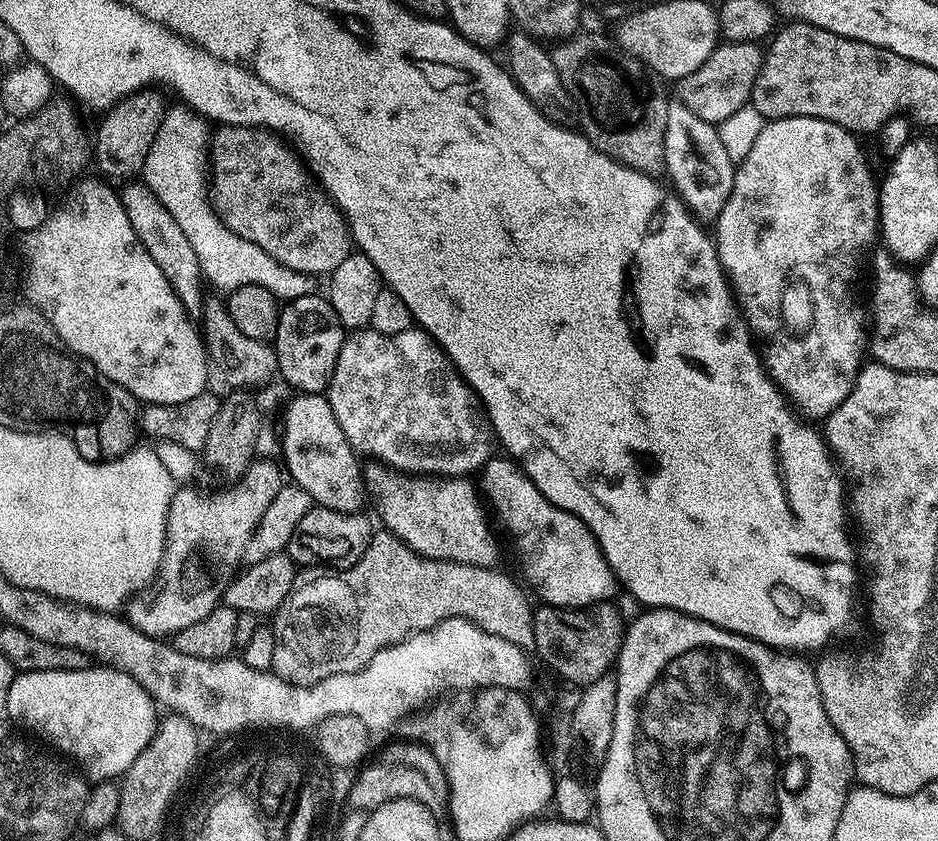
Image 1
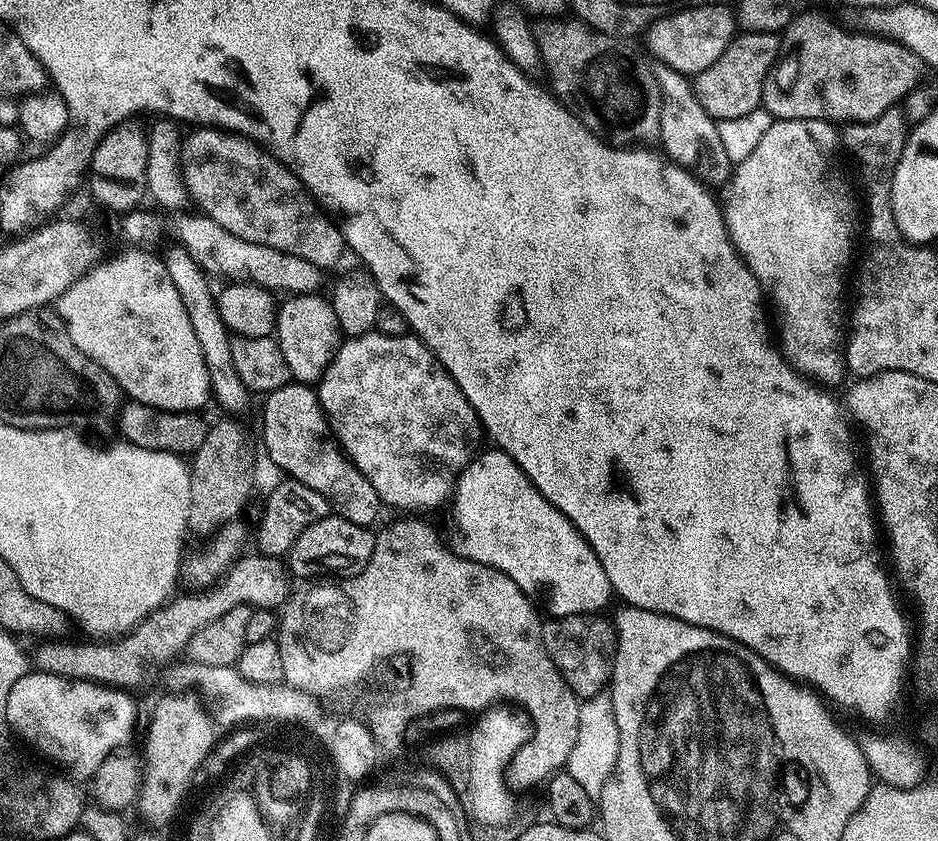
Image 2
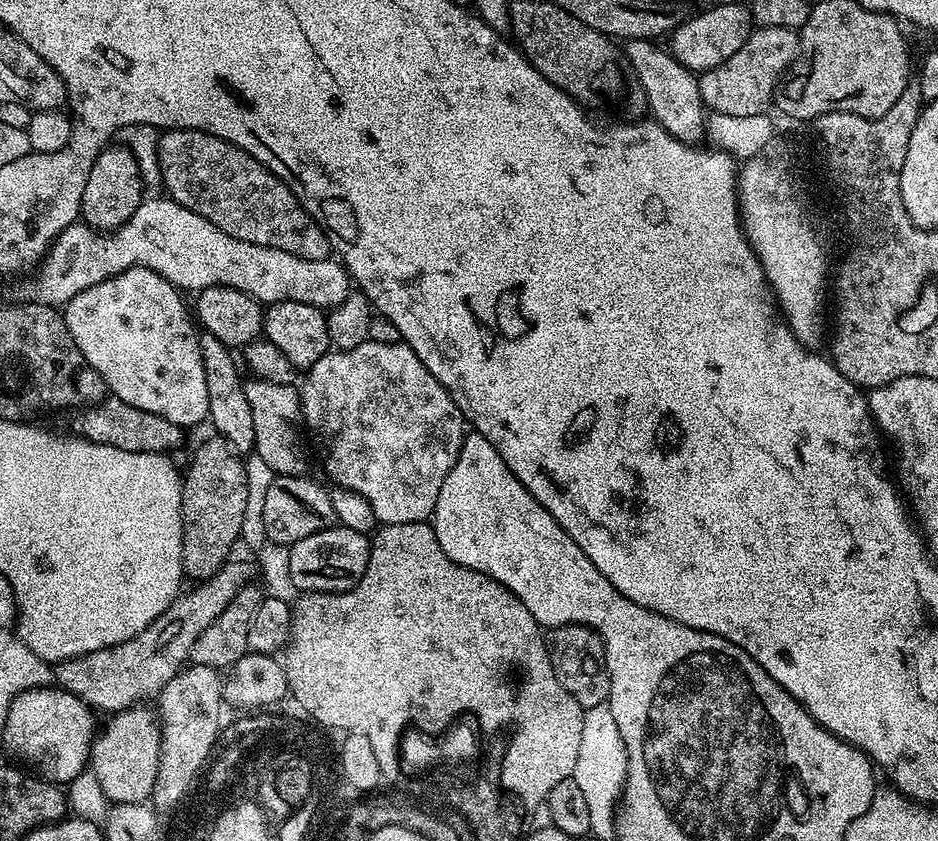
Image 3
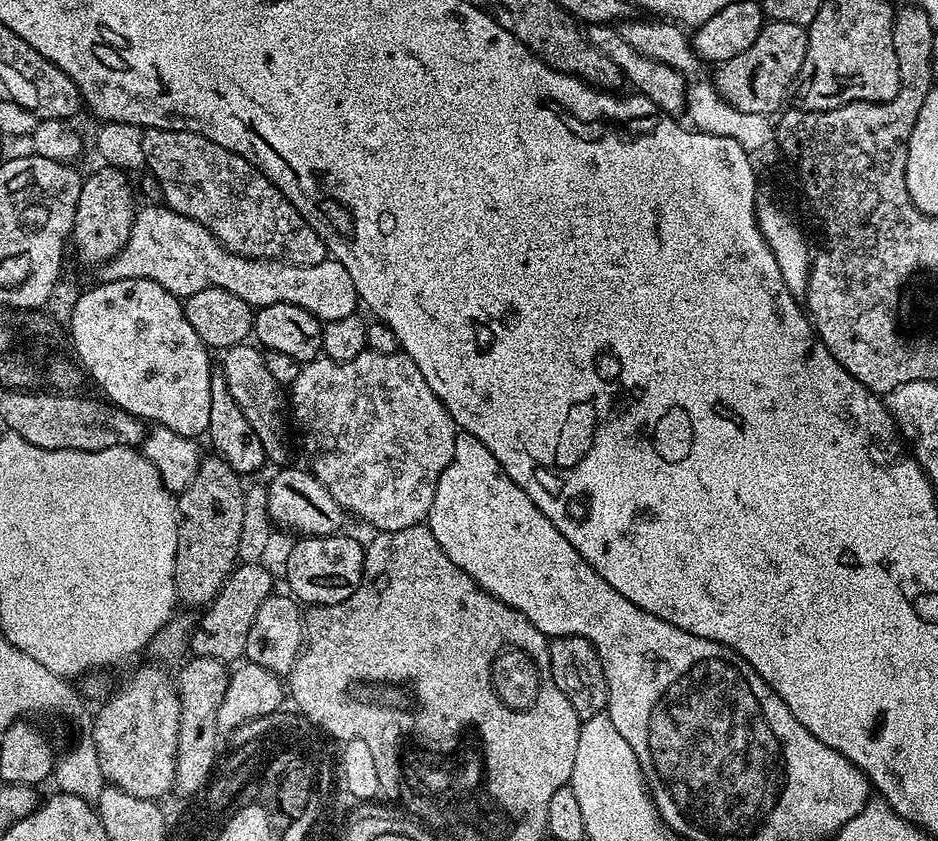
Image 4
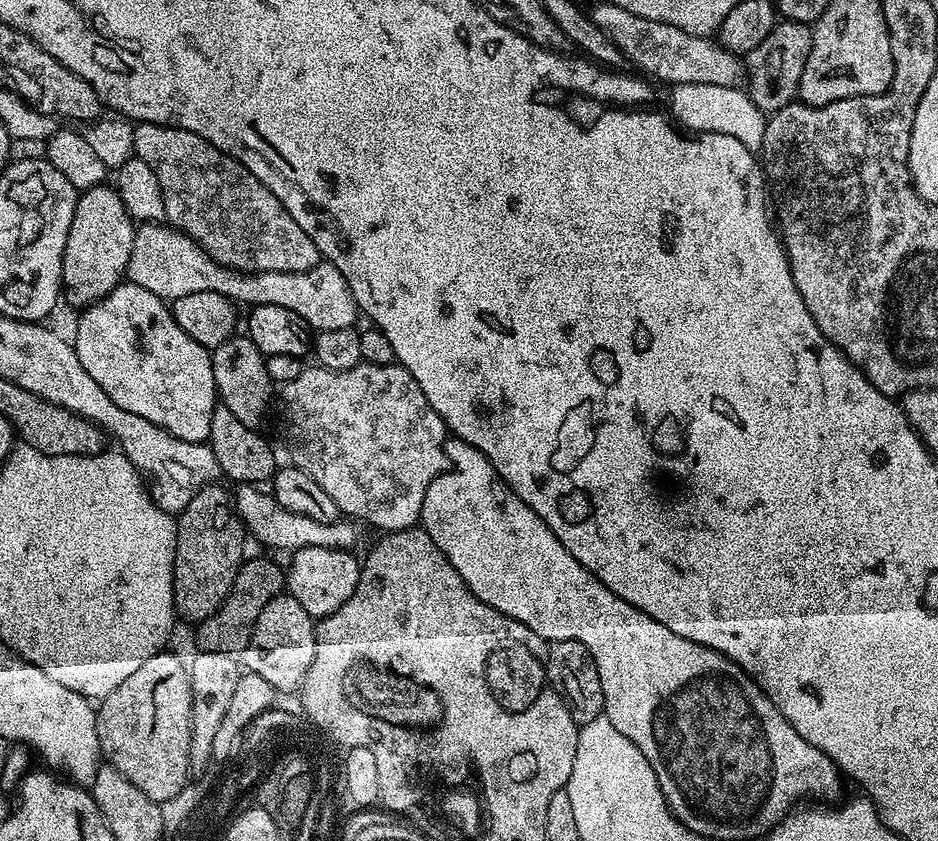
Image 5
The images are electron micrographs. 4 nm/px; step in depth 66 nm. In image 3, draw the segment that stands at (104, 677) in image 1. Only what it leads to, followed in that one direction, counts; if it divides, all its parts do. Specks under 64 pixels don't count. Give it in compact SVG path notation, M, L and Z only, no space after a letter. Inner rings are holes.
M59 686L27 688L25 692L14 698L14 702L6 714L6 722L2 725L5 748L3 748L3 751L13 761L27 766L35 775L61 786L67 786L74 778L78 778L78 774L82 774L89 767L92 741L98 735L96 716L97 713L82 698L65 692Z

